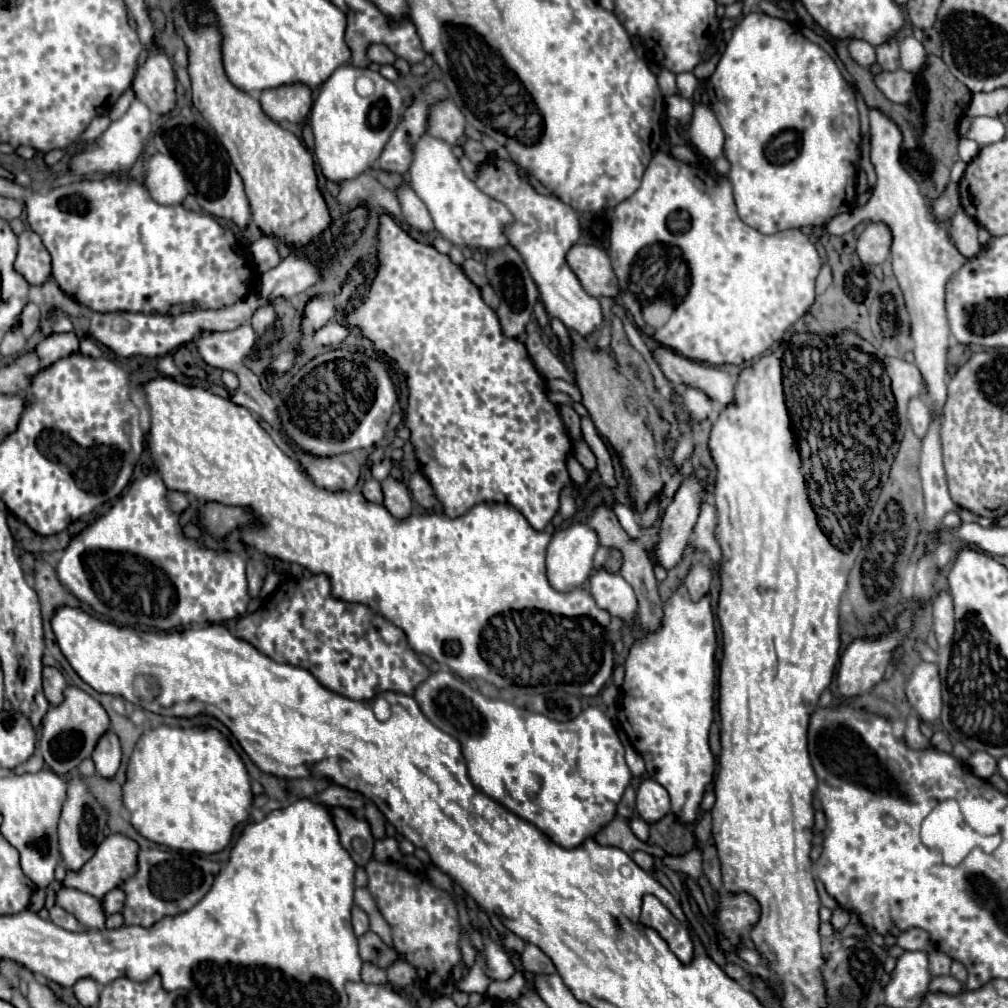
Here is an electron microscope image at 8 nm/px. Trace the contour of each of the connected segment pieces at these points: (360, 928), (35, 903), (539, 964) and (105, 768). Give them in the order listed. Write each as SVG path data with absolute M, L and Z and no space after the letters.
M358 906L352 908L352 926L354 926L354 934L356 936L362 936L370 928L368 914L362 908L358 908Z
M36 889L31 897L31 904L29 910L39 912L45 905L47 893L43 889Z
M526 944L524 946L524 950L522 950L522 964L530 972L538 972L538 974L554 974L556 972L552 960L534 944Z
M106 730L100 736L100 740L98 740L98 744L96 744L94 752L92 752L96 772L100 776L114 776L118 766L120 766L120 756L122 756L122 752L120 752L118 736L112 730Z

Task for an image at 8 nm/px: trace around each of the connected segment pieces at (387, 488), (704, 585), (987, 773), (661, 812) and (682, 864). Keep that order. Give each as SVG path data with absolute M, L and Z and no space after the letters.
M388 476L386 480L382 480L382 492L384 492L384 506L388 508L388 512L392 512L392 516L404 518L410 514L412 498L408 488L400 480Z
M694 562L684 578L684 584L690 590L692 600L698 600L704 592L708 592L710 582L712 582L712 572L710 572L708 564L702 564L702 562Z
M972 752L966 764L978 778L984 780L988 780L996 772L996 758L992 758L988 752Z
M652 778L644 780L638 788L636 796L636 810L646 822L658 822L670 810L670 796L668 792Z
M694 844L694 848L688 854L684 854L684 856L678 856L678 858L674 858L674 856L662 856L660 862L666 868L674 870L674 872L688 874L694 880L698 880L698 876L702 874L702 850L698 848L698 844Z

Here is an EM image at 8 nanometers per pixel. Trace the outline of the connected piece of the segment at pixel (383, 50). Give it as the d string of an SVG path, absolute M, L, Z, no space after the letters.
M370 44L366 50L366 56L376 64L394 64L396 62L396 54L390 52L390 48L384 44Z

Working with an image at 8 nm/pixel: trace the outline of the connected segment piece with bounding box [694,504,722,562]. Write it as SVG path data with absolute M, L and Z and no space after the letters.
M702 504L700 508L700 516L698 516L698 522L696 522L696 538L694 538L694 544L704 548L708 552L708 556L714 560L714 562L720 562L722 558L722 550L716 542L716 536L714 536L714 508L712 504Z

